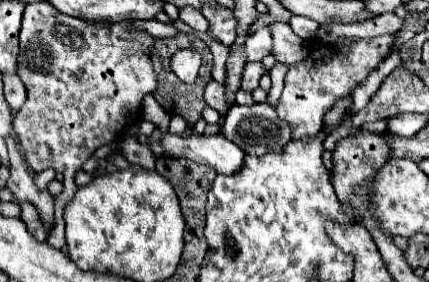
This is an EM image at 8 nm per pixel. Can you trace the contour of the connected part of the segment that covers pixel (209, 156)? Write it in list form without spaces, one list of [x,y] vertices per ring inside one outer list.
[[[168,134],[162,138],[164,154],[168,156],[184,156],[188,160],[194,160],[198,164],[212,166],[218,174],[232,176],[242,168],[244,152],[240,148],[226,140],[222,134],[216,136],[180,136],[180,134]]]

